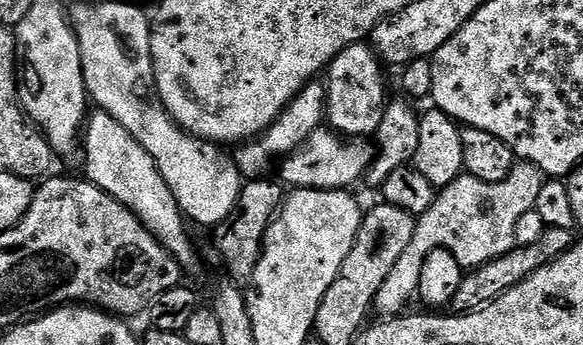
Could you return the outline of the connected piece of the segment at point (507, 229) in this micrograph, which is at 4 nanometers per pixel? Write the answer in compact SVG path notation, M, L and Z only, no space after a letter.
M517 161L510 176L506 176L506 180L501 182L490 183L463 173L443 187L437 193L434 204L430 204L430 208L416 218L414 237L406 252L402 252L402 260L394 263L382 288L378 288L375 313L381 319L397 318L411 307L408 305L412 298L414 302L420 288L422 264L426 264L430 252L448 250L468 272L489 266L499 258L509 257L517 249L518 220L522 220L526 212L536 208L538 192L542 192L545 180L546 175L537 166Z

